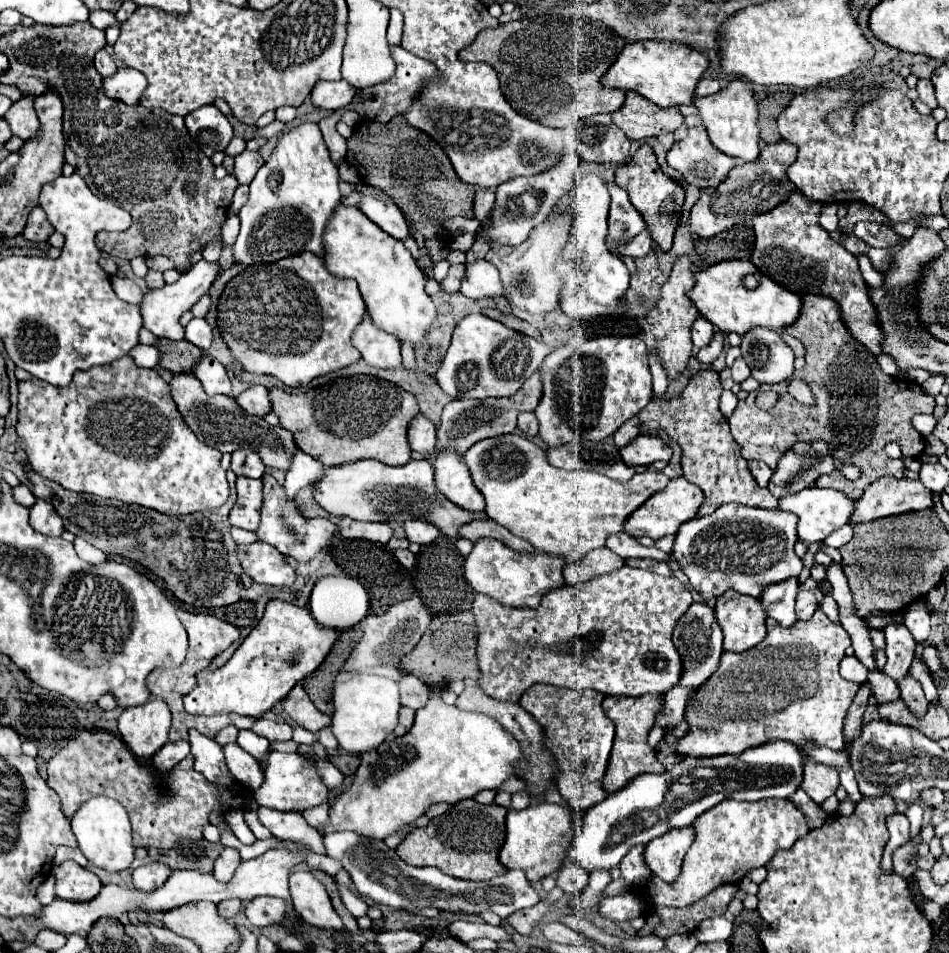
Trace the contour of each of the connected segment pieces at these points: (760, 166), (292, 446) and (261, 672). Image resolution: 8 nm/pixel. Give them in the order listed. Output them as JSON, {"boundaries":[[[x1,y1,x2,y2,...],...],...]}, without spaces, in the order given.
{"boundaries":[[[780,140,776,144,766,144,754,162,732,168,726,180,718,188,714,188,714,192,700,194,698,202,690,210,686,230,700,238,710,238,732,228,738,222,748,220,740,218,744,214,762,214,772,210,794,192,794,184,788,182,786,176,786,168,794,160,796,160,796,146,788,144,786,140]],[[176,374,170,382,172,398,182,414,182,418,188,416,190,430,198,436,198,440,206,442,208,446,220,450,220,452,234,452,238,448,248,448,260,454,262,462,268,468,278,468,288,472,292,464,292,456,298,452,298,446,292,438,292,434,282,426,270,426,264,418,246,414,234,398,228,396,208,396,194,378,194,374]],[[270,600,262,620,244,638,232,658,216,670,202,670,196,674,198,684,184,696,184,708,188,714,202,716,240,714,262,718,262,714,272,710,276,702,282,702,300,680,318,670,336,638,336,632,320,628,306,608]]]}

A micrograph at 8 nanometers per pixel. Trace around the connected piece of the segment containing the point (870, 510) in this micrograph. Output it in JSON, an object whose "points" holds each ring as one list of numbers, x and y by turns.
{"points":[[880,478,878,482,870,484,856,502,852,524,926,510,932,506,932,492,926,490,926,486,922,486,920,480]]}

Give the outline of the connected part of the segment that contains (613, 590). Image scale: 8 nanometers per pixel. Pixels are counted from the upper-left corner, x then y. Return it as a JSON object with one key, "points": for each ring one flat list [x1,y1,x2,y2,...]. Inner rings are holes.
{"points":[[626,564,580,586,562,586,548,592,536,610,508,608,490,596,478,594,472,602,482,672,478,684,488,696,510,702,518,702,522,692,534,684,554,684,572,690,592,688,602,694,634,698,642,694,664,694,682,678,682,658,672,642,672,632,690,604,692,594,678,578,662,578]]}

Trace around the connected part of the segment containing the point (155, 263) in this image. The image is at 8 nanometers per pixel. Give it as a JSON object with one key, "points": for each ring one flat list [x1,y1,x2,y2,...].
{"points":[[164,256,146,258,146,264,149,269,153,269,160,272,165,272,166,270,174,268,174,263]]}

